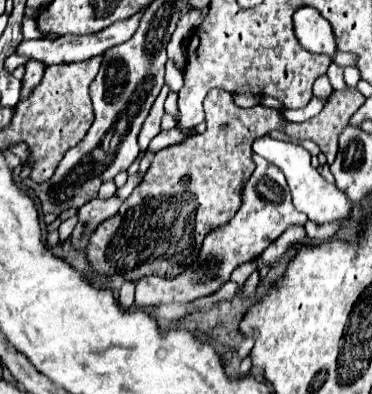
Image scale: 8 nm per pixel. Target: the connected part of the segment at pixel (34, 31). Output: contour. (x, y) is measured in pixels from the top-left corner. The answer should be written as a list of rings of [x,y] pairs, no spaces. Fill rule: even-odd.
[[[24,18],[24,40],[32,40],[32,38],[48,38],[48,40],[56,40],[58,36],[56,34],[44,34],[40,32],[40,28],[36,26],[36,20],[30,20],[30,18]]]

